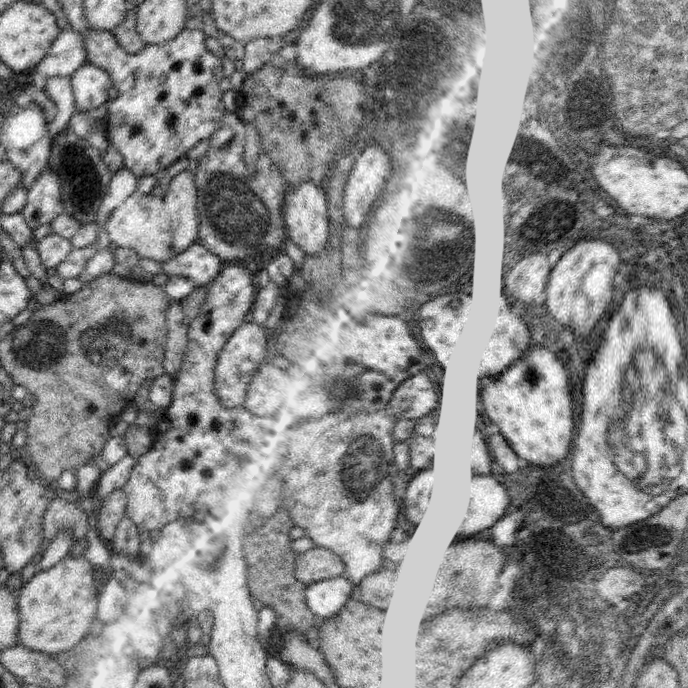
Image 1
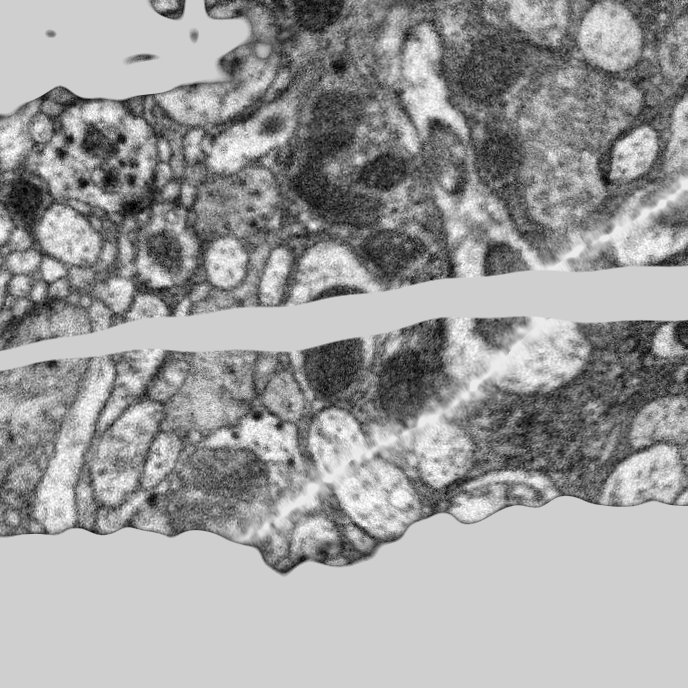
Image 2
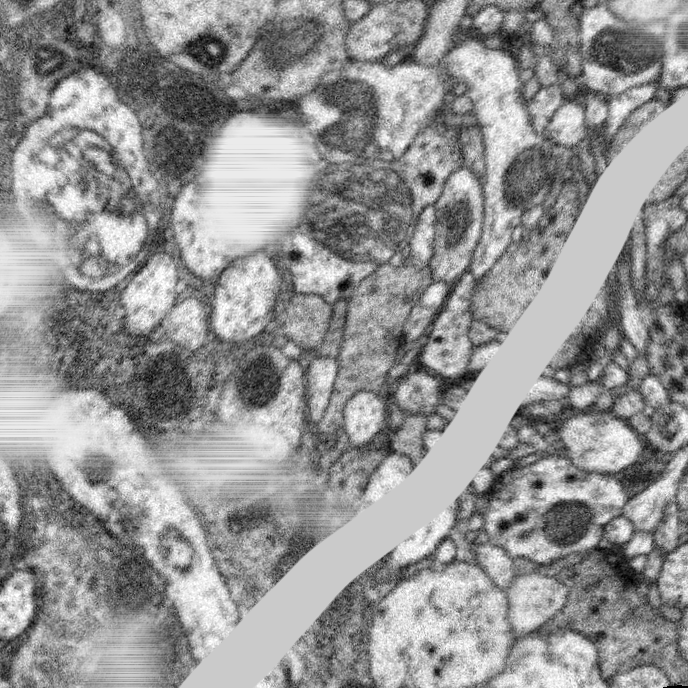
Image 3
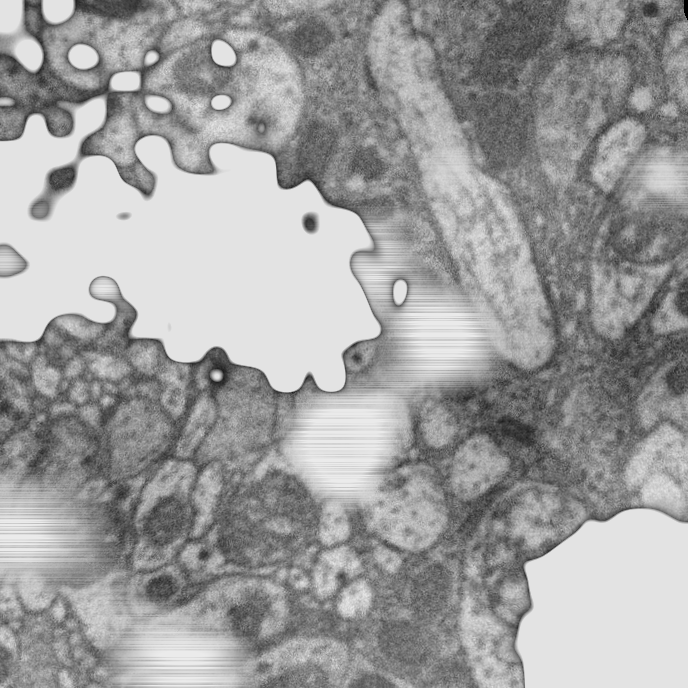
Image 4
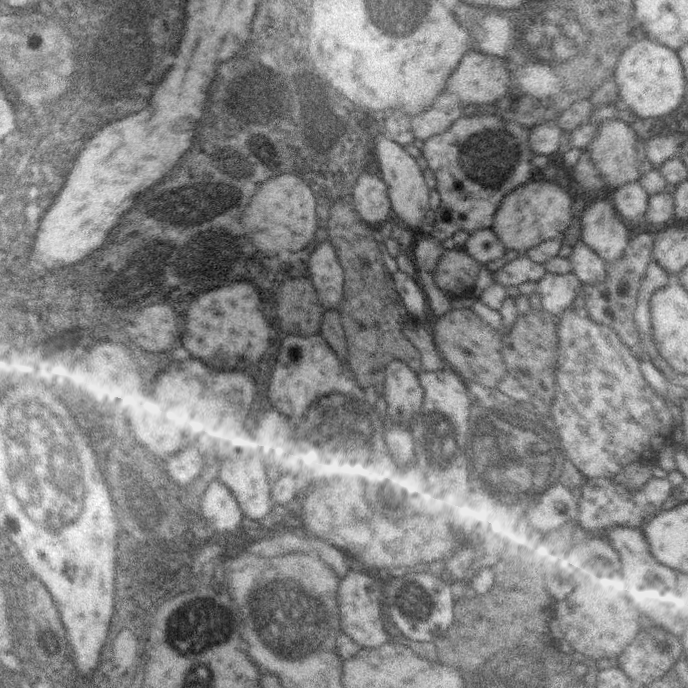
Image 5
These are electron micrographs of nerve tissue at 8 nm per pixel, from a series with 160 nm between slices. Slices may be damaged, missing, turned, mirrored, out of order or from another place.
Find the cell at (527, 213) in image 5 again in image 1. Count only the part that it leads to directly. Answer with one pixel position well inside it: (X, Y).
(139, 222)

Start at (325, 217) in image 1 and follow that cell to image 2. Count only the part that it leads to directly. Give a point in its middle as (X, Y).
(225, 263)

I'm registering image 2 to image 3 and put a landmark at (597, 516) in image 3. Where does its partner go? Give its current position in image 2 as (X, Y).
(62, 147)

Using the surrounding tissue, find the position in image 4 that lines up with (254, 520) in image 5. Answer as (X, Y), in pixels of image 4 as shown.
(320, 601)

